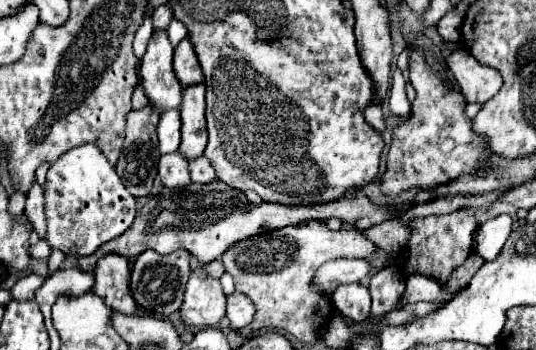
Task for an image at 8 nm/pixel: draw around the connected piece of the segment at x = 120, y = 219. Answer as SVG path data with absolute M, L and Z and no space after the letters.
M85 144L63 154L49 168L45 184L45 214L45 240L51 248L59 248L67 256L89 256L105 242L121 236L133 224L137 204L101 150L93 144Z

